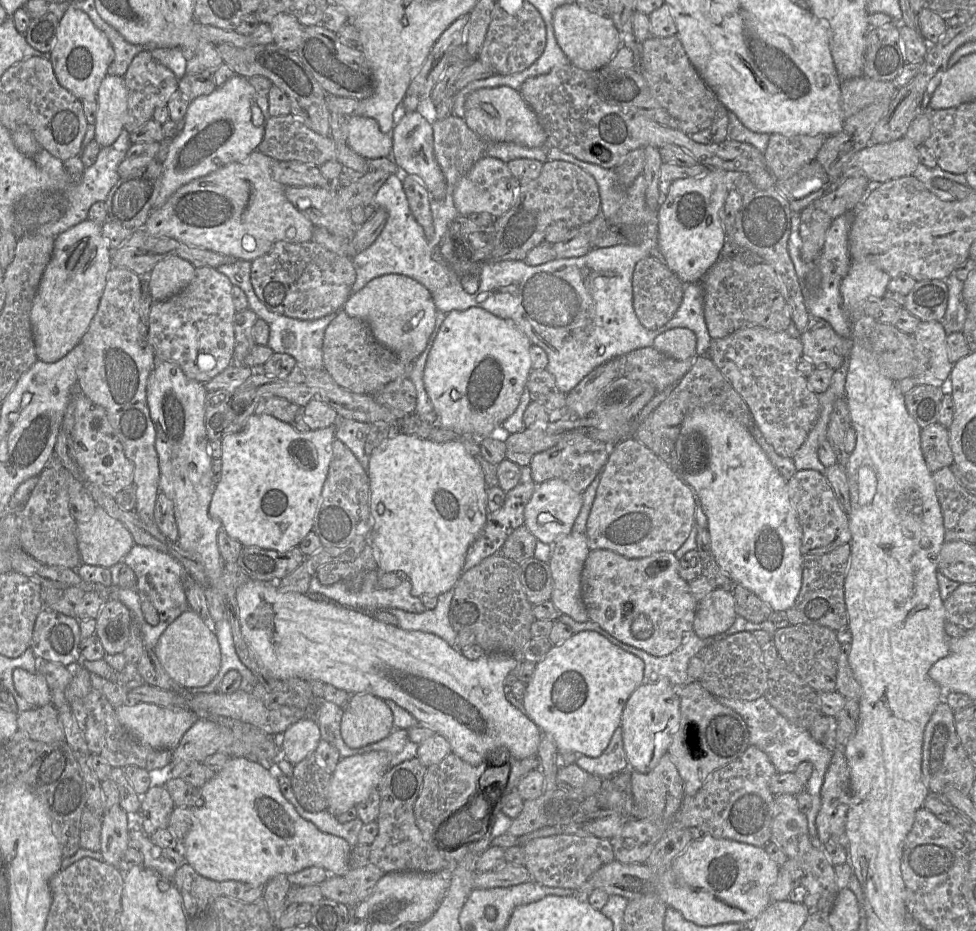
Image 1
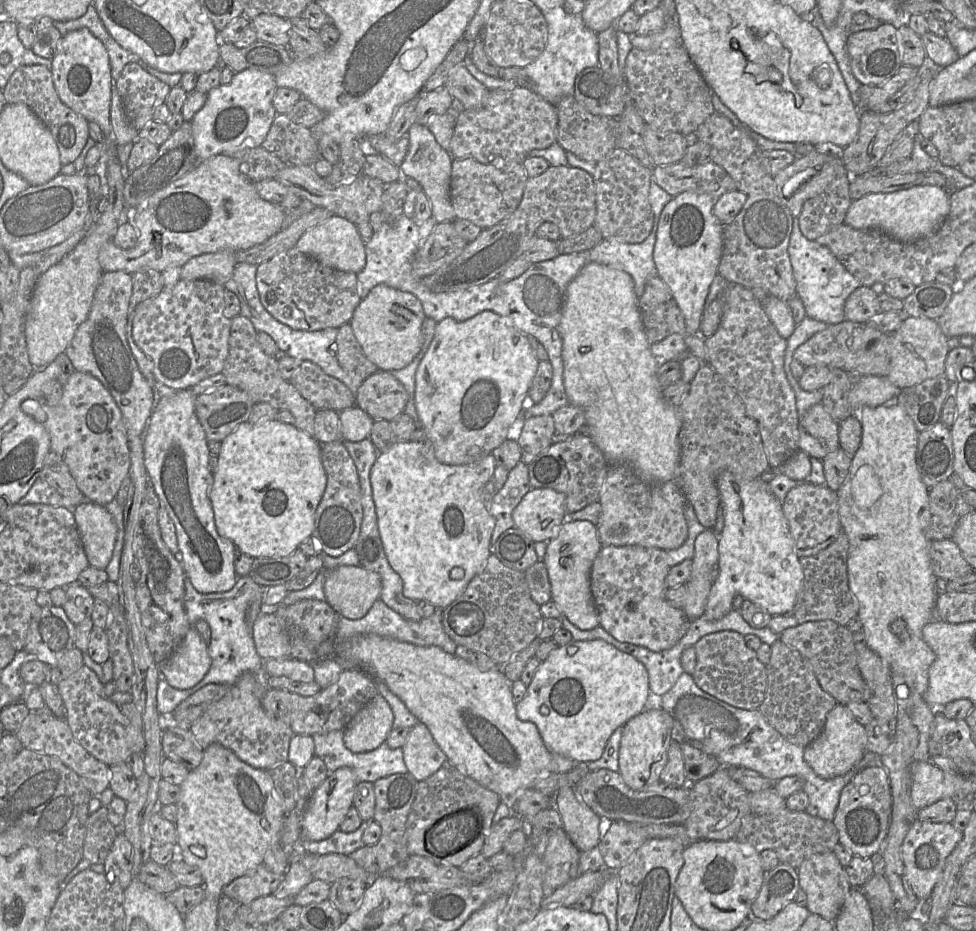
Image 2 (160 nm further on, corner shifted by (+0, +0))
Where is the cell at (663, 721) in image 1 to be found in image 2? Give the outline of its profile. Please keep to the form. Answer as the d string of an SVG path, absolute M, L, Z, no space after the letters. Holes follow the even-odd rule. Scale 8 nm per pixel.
M663 708L645 709L623 726L619 752L619 772L625 783L634 790L644 790L659 784L660 774L668 760L673 738L674 720Z

